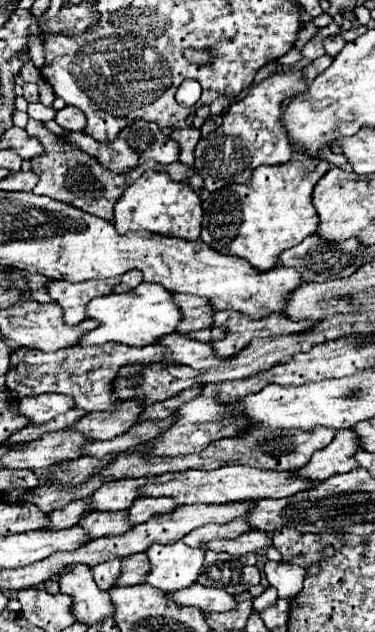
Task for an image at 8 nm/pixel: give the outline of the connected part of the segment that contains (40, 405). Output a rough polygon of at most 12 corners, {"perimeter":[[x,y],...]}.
{"perimeter":[[60,393],[24,397],[20,413],[32,423],[52,421],[74,407]]}

